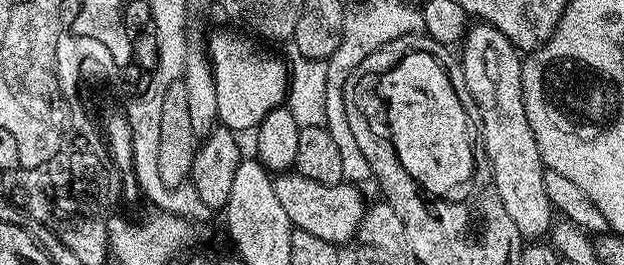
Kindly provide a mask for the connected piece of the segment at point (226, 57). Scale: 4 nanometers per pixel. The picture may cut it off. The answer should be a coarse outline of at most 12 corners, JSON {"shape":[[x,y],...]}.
{"shape":[[237,31],[207,54],[220,126],[252,132],[291,90],[289,67]]}

